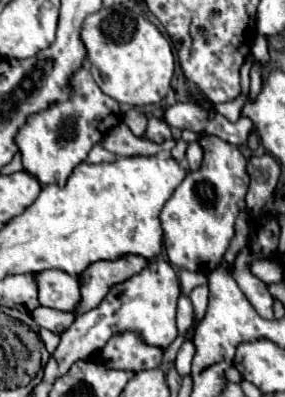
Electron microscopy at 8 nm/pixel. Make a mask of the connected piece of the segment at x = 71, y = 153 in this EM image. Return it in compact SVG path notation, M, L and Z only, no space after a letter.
M77 71L71 79L71 87L73 87L73 97L69 101L53 103L47 111L31 115L25 123L25 127L17 135L17 145L19 145L19 151L23 155L23 169L27 173L31 173L33 177L37 177L41 185L55 183L55 185L63 187L67 177L71 175L71 171L87 159L87 153L91 151L91 147L103 139L105 131L109 131L111 127L115 127L119 123L119 115L121 115L119 103L115 99L111 99L109 95L103 95L103 91L93 81L89 71Z

